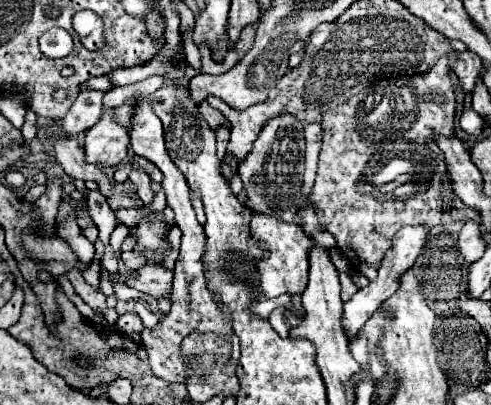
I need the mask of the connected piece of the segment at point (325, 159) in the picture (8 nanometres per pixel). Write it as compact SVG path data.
M442 57L426 75L382 79L322 115L322 149L318 157L316 183L310 193L312 205L322 213L320 221L324 221L324 231L334 235L336 247L358 273L368 277L368 281L374 281L380 261L400 227L436 227L442 219L442 181L446 177L446 161L432 135L454 133L456 95L448 73L448 59Z

